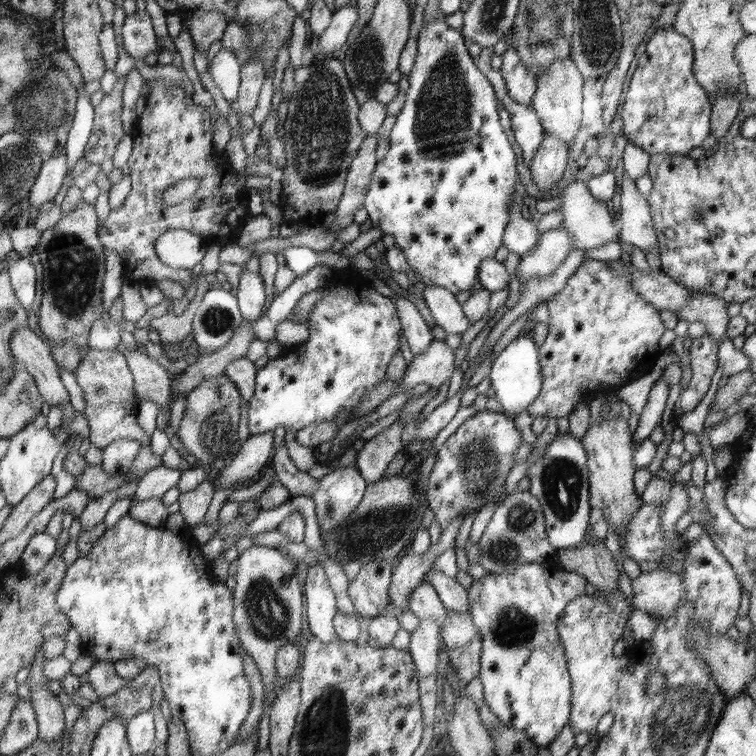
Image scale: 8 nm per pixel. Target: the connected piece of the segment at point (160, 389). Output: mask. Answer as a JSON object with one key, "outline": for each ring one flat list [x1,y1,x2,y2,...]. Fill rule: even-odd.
{"outline":[[122,340,118,342,118,352,122,352,133,375,137,398,152,400,159,408,170,403,173,376,148,354,140,352,139,346,126,349]]}

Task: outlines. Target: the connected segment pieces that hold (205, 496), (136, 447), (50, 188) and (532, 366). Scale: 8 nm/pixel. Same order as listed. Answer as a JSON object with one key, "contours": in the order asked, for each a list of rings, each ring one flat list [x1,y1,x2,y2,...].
{"contours":[[[209,479,193,490,180,493,178,500,178,504,180,504,179,511,185,520,187,528,203,522,215,492]],[[115,440,106,448,102,448,103,461,100,466,103,467,109,475,124,474,129,470,133,459,138,456,141,444,135,440]],[[65,150,56,156,45,157,38,180,31,188,29,198,31,208,53,202,67,175,68,165]],[[523,331,515,340,512,340,493,362,492,372,488,378,492,388,496,391,498,402,502,405,501,413,515,418,518,413,528,411,543,389,543,370,540,366,539,347,535,344,532,335]]]}

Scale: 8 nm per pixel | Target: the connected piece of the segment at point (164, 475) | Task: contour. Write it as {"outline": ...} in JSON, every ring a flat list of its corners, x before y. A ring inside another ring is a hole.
{"outline":[[164,464,148,470,145,476,140,478,133,498,140,502,154,498,162,499,168,490,177,487,181,476,182,473,177,468]]}

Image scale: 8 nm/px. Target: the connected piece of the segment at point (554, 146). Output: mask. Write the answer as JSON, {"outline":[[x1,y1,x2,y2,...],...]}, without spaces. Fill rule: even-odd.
{"outline":[[546,134,535,158,530,162,531,177,546,196,553,193,568,161,569,145,553,134]]}

